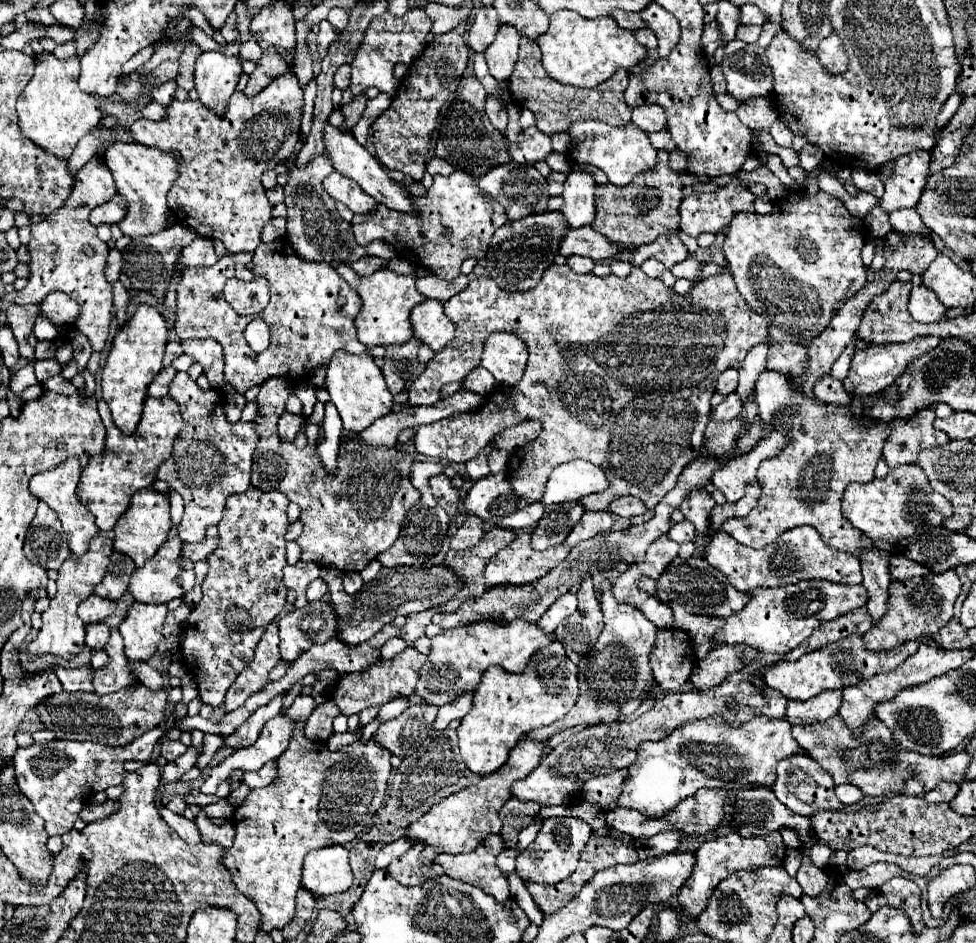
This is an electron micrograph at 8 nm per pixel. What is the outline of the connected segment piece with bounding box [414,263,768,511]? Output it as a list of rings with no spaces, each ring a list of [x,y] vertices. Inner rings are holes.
[[[550,265],[550,269],[546,269],[546,275],[542,275],[542,281],[538,287],[534,289],[528,289],[528,291],[504,291],[500,289],[492,279],[488,277],[478,277],[470,283],[470,287],[462,293],[458,293],[454,299],[446,301],[444,303],[444,313],[450,313],[452,315],[452,321],[454,321],[454,315],[460,313],[462,319],[460,321],[454,321],[456,323],[456,335],[454,339],[444,347],[442,353],[438,353],[424,369],[424,373],[416,379],[416,383],[428,383],[430,377],[434,375],[462,375],[462,379],[472,371],[472,367],[478,367],[480,365],[480,355],[482,355],[482,339],[486,339],[486,335],[494,333],[494,331],[506,331],[506,333],[514,333],[518,337],[522,337],[526,343],[528,343],[528,351],[530,351],[530,359],[528,359],[528,367],[526,367],[526,373],[520,381],[520,385],[514,385],[514,387],[502,387],[500,393],[492,393],[488,395],[488,407],[486,409],[478,409],[474,411],[474,417],[470,417],[470,425],[466,425],[466,433],[462,433],[462,421],[454,423],[452,429],[418,429],[416,431],[416,437],[414,437],[414,449],[416,453],[420,455],[428,455],[428,457],[434,457],[434,459],[444,459],[444,461],[450,461],[450,463],[466,463],[468,459],[472,459],[474,455],[478,455],[478,451],[482,451],[486,447],[486,443],[490,439],[494,439],[500,431],[504,431],[506,427],[512,427],[512,425],[518,425],[526,419],[538,419],[542,423],[542,431],[538,435],[536,441],[530,441],[526,447],[522,449],[516,449],[510,457],[510,469],[508,469],[508,479],[510,479],[510,485],[514,487],[516,495],[522,495],[522,497],[528,497],[530,501],[540,501],[542,499],[542,493],[544,493],[544,487],[546,487],[546,481],[552,473],[552,469],[556,465],[562,465],[566,461],[572,461],[572,459],[586,459],[598,467],[602,467],[606,471],[606,475],[610,475],[610,487],[602,493],[602,495],[596,495],[596,507],[598,511],[608,511],[612,499],[622,497],[622,495],[632,495],[632,497],[638,497],[646,503],[648,509],[654,509],[660,501],[662,501],[662,495],[666,495],[674,485],[676,485],[676,479],[678,475],[682,473],[682,469],[694,461],[698,455],[700,455],[700,447],[702,447],[702,435],[704,435],[704,429],[706,429],[706,423],[708,423],[708,415],[710,415],[710,397],[714,395],[714,389],[716,389],[716,381],[720,377],[722,371],[726,369],[740,369],[746,353],[758,345],[758,343],[764,343],[766,341],[766,335],[768,335],[768,327],[766,327],[766,321],[750,311],[746,307],[746,301],[738,295],[738,289],[734,287],[734,279],[730,273],[722,273],[722,275],[714,275],[714,277],[708,277],[704,279],[702,283],[694,285],[688,295],[676,295],[672,289],[668,289],[666,285],[662,285],[660,279],[650,279],[644,275],[642,269],[634,267],[630,271],[628,277],[614,277],[614,275],[606,275],[606,277],[596,277],[594,273],[574,273],[568,265]]]

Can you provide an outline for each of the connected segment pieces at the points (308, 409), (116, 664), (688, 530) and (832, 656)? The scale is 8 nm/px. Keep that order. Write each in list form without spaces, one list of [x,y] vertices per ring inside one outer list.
[[[296,387],[294,393],[300,397],[300,401],[304,405],[304,411],[302,413],[306,413],[306,417],[310,417],[314,413],[314,405],[318,401],[316,399],[316,391],[312,387]]]
[[[112,629],[110,641],[104,647],[110,661],[102,669],[94,669],[94,689],[96,693],[114,693],[124,687],[134,687],[134,683],[140,683],[138,677],[128,669],[128,659],[124,655],[124,645],[118,629]]]
[[[682,521],[682,523],[676,523],[670,531],[668,531],[668,535],[670,535],[670,539],[674,539],[676,543],[682,543],[682,541],[694,541],[694,537],[696,537],[696,529],[694,529],[694,525],[690,523],[690,521]]]
[[[850,635],[846,639],[840,639],[836,643],[830,643],[818,651],[810,651],[806,655],[802,655],[800,659],[796,661],[778,661],[774,665],[770,665],[764,673],[764,681],[768,683],[768,687],[780,691],[782,695],[786,695],[788,699],[794,699],[794,701],[806,701],[822,691],[828,691],[828,689],[844,689],[844,687],[850,687],[862,679],[870,679],[872,675],[878,675],[878,673],[888,673],[888,671],[894,671],[908,655],[914,655],[916,649],[918,649],[918,643],[930,643],[930,645],[936,645],[932,637],[926,637],[926,639],[920,639],[920,641],[910,641],[902,647],[896,647],[896,649],[890,649],[890,651],[878,651],[878,653],[872,653],[868,649],[864,649],[864,641],[860,635]]]

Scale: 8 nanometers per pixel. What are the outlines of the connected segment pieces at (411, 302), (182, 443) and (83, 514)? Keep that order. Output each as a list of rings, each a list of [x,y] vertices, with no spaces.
[[[340,263],[336,271],[344,277],[344,281],[358,291],[362,297],[362,309],[358,311],[354,325],[358,331],[358,339],[370,349],[376,345],[400,345],[406,343],[412,337],[410,331],[410,311],[414,305],[422,303],[426,297],[416,289],[416,277],[414,275],[398,275],[390,269],[378,269],[370,277],[358,275],[350,265]]]
[[[184,371],[174,377],[170,397],[174,397],[174,401],[180,405],[180,413],[186,423],[174,443],[172,459],[160,467],[158,479],[166,481],[170,489],[178,491],[184,499],[184,517],[178,527],[180,539],[198,543],[206,537],[206,527],[216,525],[222,519],[226,499],[250,487],[250,467],[258,435],[252,423],[228,423],[222,411],[222,391],[202,391]]]
[[[70,457],[66,463],[62,463],[60,467],[56,467],[54,471],[44,471],[44,473],[38,473],[30,479],[30,491],[46,501],[60,517],[62,521],[62,529],[68,537],[68,547],[70,547],[70,553],[74,555],[84,555],[88,551],[88,543],[90,539],[98,533],[98,527],[94,523],[94,517],[90,515],[90,511],[86,511],[86,507],[82,507],[80,503],[80,497],[78,497],[78,481],[80,481],[80,463],[78,459]]]

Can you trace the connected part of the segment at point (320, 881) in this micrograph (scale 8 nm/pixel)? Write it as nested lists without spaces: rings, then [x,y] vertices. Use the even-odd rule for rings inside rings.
[[[342,845],[310,851],[304,859],[302,887],[316,897],[344,893],[352,887],[348,849]]]

